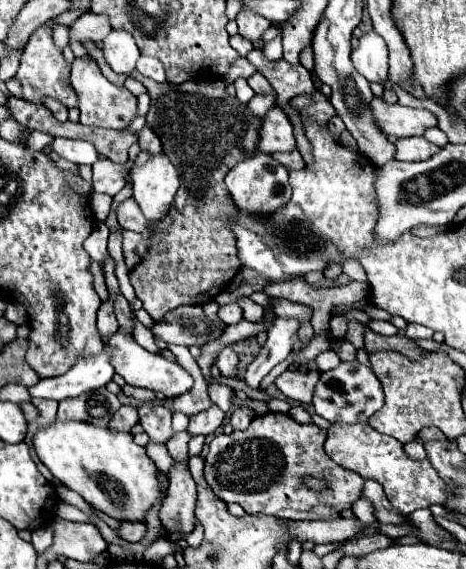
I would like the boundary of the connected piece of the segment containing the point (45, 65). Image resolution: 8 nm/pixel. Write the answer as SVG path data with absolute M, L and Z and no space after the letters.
M40 26L38 30L32 32L32 36L30 36L30 40L28 40L24 52L22 52L20 68L16 72L16 78L22 84L22 98L26 102L42 106L46 98L54 98L54 100L62 102L66 108L78 106L76 92L70 84L70 64L64 60L62 50L52 40L52 30L46 28L46 26Z

